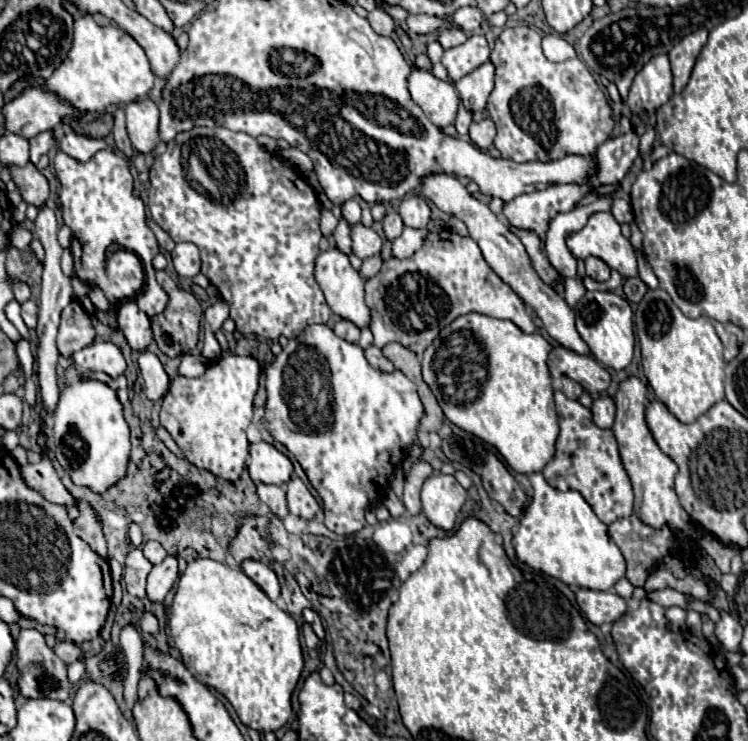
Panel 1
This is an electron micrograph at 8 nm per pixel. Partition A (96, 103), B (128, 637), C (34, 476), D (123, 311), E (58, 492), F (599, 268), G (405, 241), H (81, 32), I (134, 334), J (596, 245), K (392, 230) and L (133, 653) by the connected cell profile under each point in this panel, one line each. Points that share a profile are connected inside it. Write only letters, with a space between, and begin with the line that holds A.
A H
B L
C E
D I
F
G
J
K

